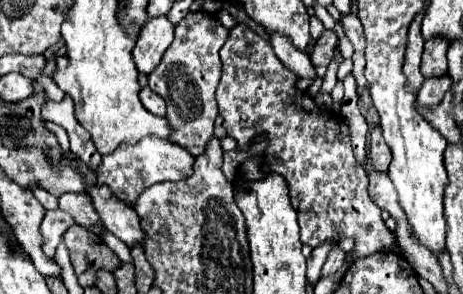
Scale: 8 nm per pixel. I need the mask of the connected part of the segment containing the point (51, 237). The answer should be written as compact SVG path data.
M53 209L53 211L47 211L41 225L39 225L39 231L43 235L43 253L53 259L55 251L57 251L57 245L61 243L61 237L63 233L71 227L71 225L77 225L75 219L61 211L61 209Z

